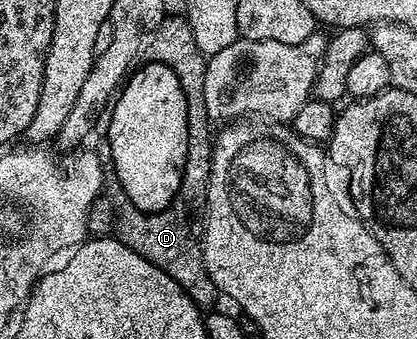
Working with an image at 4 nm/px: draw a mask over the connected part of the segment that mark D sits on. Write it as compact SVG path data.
M165 16L155 30L144 39L143 53L169 66L174 76L178 76L178 84L182 84L182 92L186 96L188 151L184 161L184 179L180 181L172 205L167 206L166 209L159 212L138 209L126 196L116 175L116 169L112 167L112 149L108 147L107 137L100 136L100 139L94 143L94 149L104 169L103 193L110 198L116 217L114 237L122 244L126 244L126 248L138 252L138 256L150 260L150 264L162 268L162 272L169 274L192 297L197 306L207 308L215 304L218 291L214 280L210 280L206 272L201 231L197 223L196 226L192 223L195 218L197 221L204 205L204 198L208 194L208 177L214 145L213 131L208 131L210 119L205 99L206 56L198 48L198 40L194 40L194 32L190 28L187 17L184 16L180 18Z

